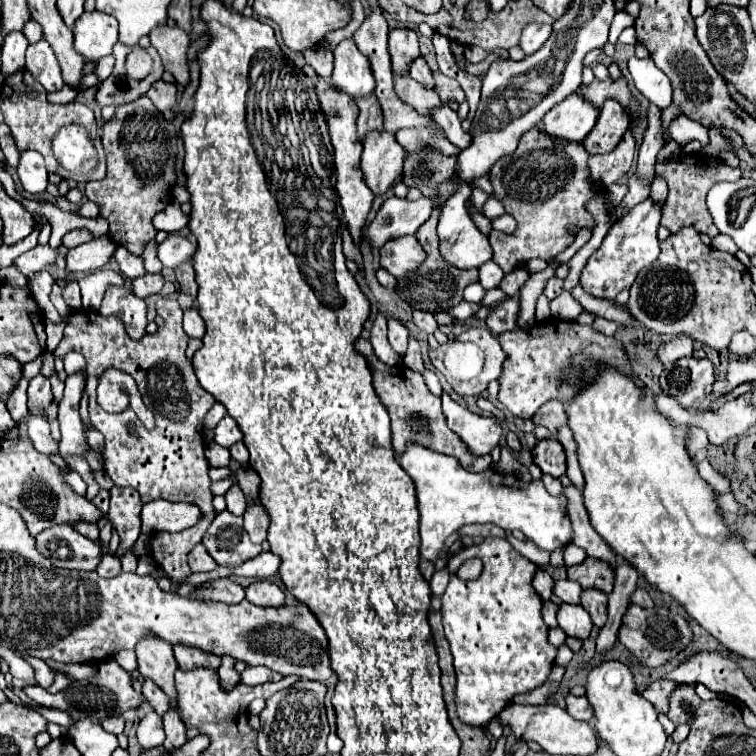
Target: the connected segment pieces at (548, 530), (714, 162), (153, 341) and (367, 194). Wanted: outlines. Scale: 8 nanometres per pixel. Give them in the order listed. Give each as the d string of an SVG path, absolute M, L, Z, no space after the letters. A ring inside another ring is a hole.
M410 445L400 457L402 469L412 477L418 495L420 511L420 557L422 559L446 559L444 541L448 535L458 531L468 523L494 523L504 531L520 529L530 541L540 549L554 551L566 547L572 541L574 529L568 517L568 499L564 493L552 497L542 481L522 481L518 475L498 473L486 469L482 473L472 473L462 469L460 461L452 455L436 453L422 445Z
M696 153L696 155L682 155L682 157L676 157L674 161L656 165L656 173L660 177L664 177L668 187L670 187L668 201L666 201L664 211L662 211L662 225L668 227L672 233L686 227L686 225L692 225L700 233L706 233L710 239L716 237L720 231L716 229L716 225L714 225L714 221L708 213L706 193L718 181L736 181L736 179L740 179L742 171L738 167L734 169L734 167L726 165L722 159L714 159L714 157Z
M160 299L156 303L158 315L164 317L164 325L156 333L146 333L142 341L132 341L126 335L126 329L118 321L118 317L102 317L98 311L78 309L68 317L64 337L54 349L56 359L64 359L66 353L76 351L86 357L88 363L88 411L93 427L104 435L104 471L114 481L116 487L132 487L142 495L142 501L166 499L166 501L186 501L200 507L200 521L186 531L168 533L158 531L150 537L150 555L158 563L158 567L172 579L174 587L182 587L186 579L192 575L188 565L188 553L196 543L202 541L208 525L214 521L216 511L212 507L212 479L208 475L208 461L204 457L204 441L202 427L204 417L216 399L206 393L194 375L192 363L186 357L188 335L182 329L182 307L176 299ZM108 367L118 367L122 371L130 371L136 379L138 389L146 407L156 417L156 427L146 429L131 408L124 413L106 413L96 401L96 387L100 375ZM128 423L136 423L136 431L128 431Z
M316 77L316 95L320 101L320 109L324 113L324 119L328 121L328 133L330 133L330 141L334 147L334 165L336 165L336 175L338 175L338 195L340 195L340 203L344 207L344 217L348 223L348 229L352 233L354 245L360 245L360 237L362 237L362 227L366 223L366 215L370 211L372 205L372 191L368 189L368 185L364 185L364 173L360 173L360 153L362 153L362 143L358 139L356 133L356 117L360 113L356 101L352 101L352 97L348 97L346 93L336 93L336 89L328 89L328 81L324 77Z

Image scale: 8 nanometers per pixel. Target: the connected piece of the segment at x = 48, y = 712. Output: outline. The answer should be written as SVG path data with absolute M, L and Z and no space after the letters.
M34 707L33 709L50 722L54 722L62 726L64 725L68 729L72 726L72 719L66 712L53 707Z

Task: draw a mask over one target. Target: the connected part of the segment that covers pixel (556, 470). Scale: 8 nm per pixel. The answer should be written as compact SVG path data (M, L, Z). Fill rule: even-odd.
M556 439L538 441L532 455L534 463L542 469L542 473L548 473L552 477L562 477L566 473L566 453L560 441Z

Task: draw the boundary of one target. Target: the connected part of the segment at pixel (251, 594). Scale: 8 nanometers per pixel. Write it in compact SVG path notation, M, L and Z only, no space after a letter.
M256 581L246 589L246 599L254 605L262 607L280 607L284 605L284 593L282 589L272 581Z

